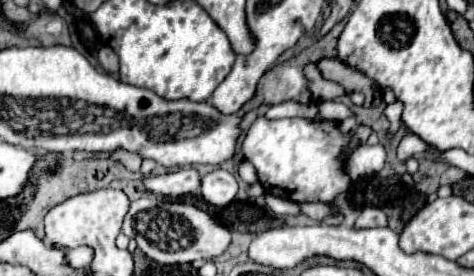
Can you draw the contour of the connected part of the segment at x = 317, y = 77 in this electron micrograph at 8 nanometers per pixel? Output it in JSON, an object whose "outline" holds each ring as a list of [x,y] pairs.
{"outline":[[[308,64],[304,68],[304,74],[308,78],[308,88],[310,88],[310,94],[312,94],[312,100],[314,102],[324,102],[324,100],[332,100],[332,98],[338,98],[344,92],[342,86],[338,86],[336,82],[330,82],[326,78],[322,78],[320,70],[316,68],[316,64]]]}

